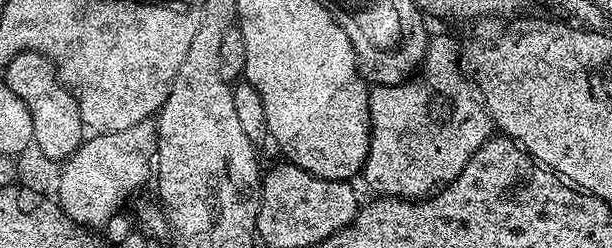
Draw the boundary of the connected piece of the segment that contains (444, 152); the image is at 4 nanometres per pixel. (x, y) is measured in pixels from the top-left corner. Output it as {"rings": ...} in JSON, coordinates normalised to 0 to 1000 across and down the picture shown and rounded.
{"rings":[[[730,141],[703,145],[688,266],[665,331],[627,351],[613,343],[605,371],[606,581],[590,706],[621,790],[675,806],[703,790],[742,730],[773,617],[779,617],[779,601],[804,556],[802,468],[753,266],[747,173],[743,190],[742,165]]]}

